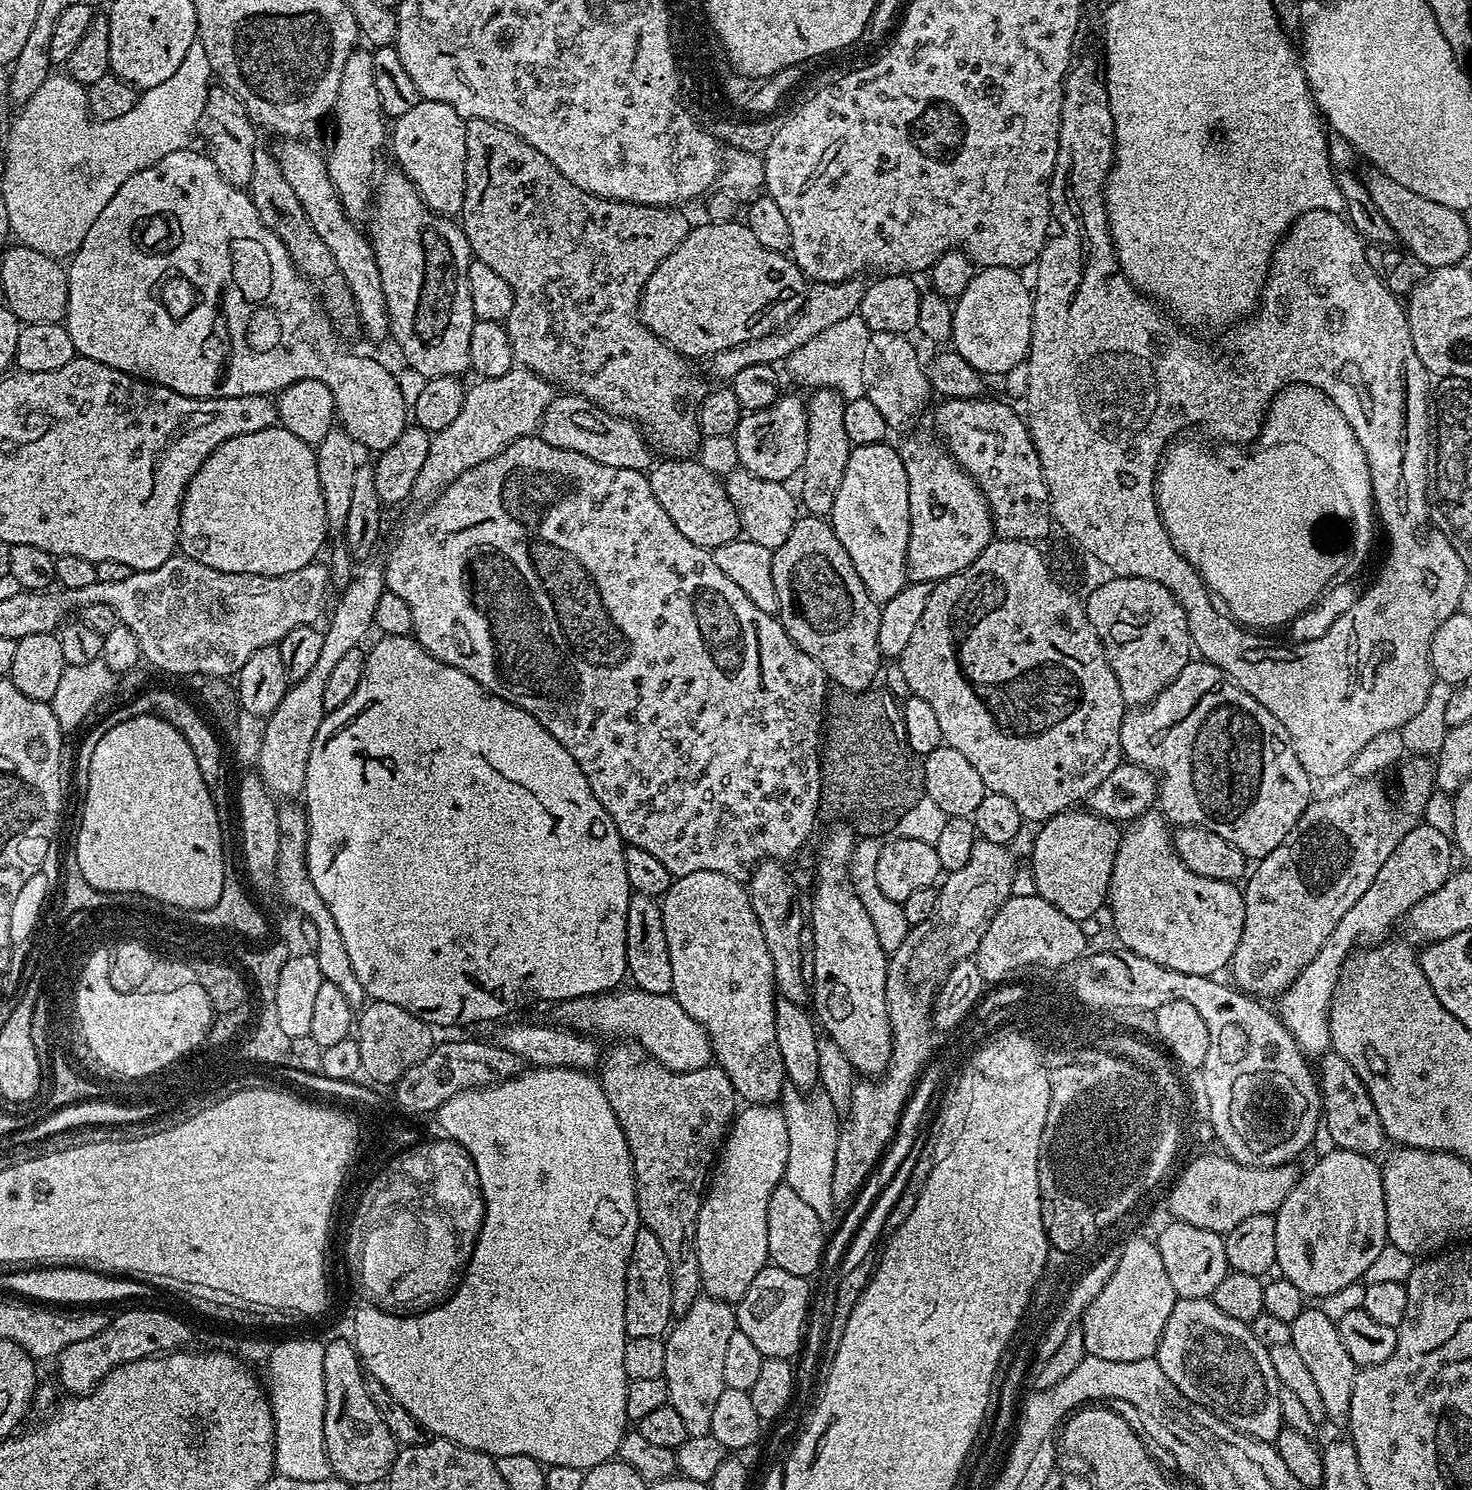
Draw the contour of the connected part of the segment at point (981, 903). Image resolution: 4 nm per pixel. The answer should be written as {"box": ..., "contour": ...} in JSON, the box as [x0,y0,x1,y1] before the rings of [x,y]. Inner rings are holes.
{"box":[830,838,1017,1202],"contour":[[[978,838],[974,842],[974,848],[970,850],[970,858],[967,859],[966,864],[943,877],[936,893],[934,914],[930,914],[926,922],[909,927],[908,936],[902,942],[902,946],[898,946],[898,950],[894,950],[889,955],[884,989],[886,990],[888,1021],[892,1027],[892,1053],[890,1062],[884,1067],[879,1078],[864,1078],[852,1087],[852,1097],[848,1099],[846,1109],[848,1117],[845,1120],[843,1117],[840,1124],[838,1150],[834,1154],[833,1181],[830,1182],[830,1190],[836,1201],[848,1202],[853,1199],[880,1163],[885,1149],[891,1145],[904,1116],[902,1114],[904,1107],[908,1104],[908,1095],[911,1094],[912,1087],[913,1090],[917,1087],[921,1073],[934,1055],[932,1005],[936,999],[936,993],[940,985],[944,983],[944,977],[958,961],[975,957],[979,953],[980,943],[994,914],[998,914],[1001,906],[1014,895],[1012,883],[1016,880],[1015,862],[1017,863],[1013,853],[1005,845],[998,842],[986,842]]]}

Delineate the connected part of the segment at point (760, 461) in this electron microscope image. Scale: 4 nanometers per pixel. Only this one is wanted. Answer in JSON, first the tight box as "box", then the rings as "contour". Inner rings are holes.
{"box":[734,395,808,482],"contour":[[[777,395],[775,402],[741,415],[734,433],[739,467],[767,480],[788,482],[799,473],[806,458],[806,430],[808,410],[803,399]]]}

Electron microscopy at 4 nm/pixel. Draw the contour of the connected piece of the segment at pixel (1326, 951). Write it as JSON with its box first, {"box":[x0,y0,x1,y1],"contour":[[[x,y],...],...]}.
{"box":[1278,823,1454,1058],"contour":[[[1419,823],[1398,846],[1394,846],[1394,854],[1386,858],[1382,870],[1378,870],[1374,882],[1370,882],[1370,890],[1362,894],[1362,898],[1338,922],[1334,934],[1326,938],[1322,950],[1300,971],[1298,978],[1290,982],[1285,992],[1280,993],[1278,1017],[1284,1024],[1308,1058],[1319,1058],[1329,1051],[1332,1043],[1332,1033],[1328,1031],[1328,1017],[1332,1007],[1332,997],[1338,991],[1342,980],[1340,963],[1348,956],[1348,951],[1355,946],[1356,940],[1372,940],[1375,936],[1387,937],[1392,927],[1399,920],[1403,921],[1412,907],[1422,898],[1434,894],[1448,881],[1454,871],[1452,865],[1454,844],[1449,833],[1434,830],[1434,826]]]}

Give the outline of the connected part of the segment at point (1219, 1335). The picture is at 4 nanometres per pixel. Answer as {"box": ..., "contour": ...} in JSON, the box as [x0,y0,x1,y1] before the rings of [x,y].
{"box":[1154,1299,1285,1442],"contour":[[[1177,1299],[1174,1310],[1170,1310],[1166,1330],[1162,1330],[1154,1359],[1158,1366],[1162,1366],[1162,1374],[1166,1374],[1166,1378],[1170,1378],[1170,1382],[1174,1382],[1179,1392],[1193,1404],[1203,1404],[1219,1420],[1225,1420],[1234,1426],[1234,1430],[1246,1434],[1253,1441],[1272,1442],[1281,1428],[1285,1427],[1285,1422],[1280,1397],[1282,1385],[1278,1374],[1274,1374],[1268,1350],[1262,1346],[1262,1342],[1258,1342],[1258,1338],[1254,1338],[1249,1325],[1238,1322],[1238,1318],[1230,1318],[1230,1314],[1222,1314],[1222,1310],[1218,1310],[1211,1299]]]}

